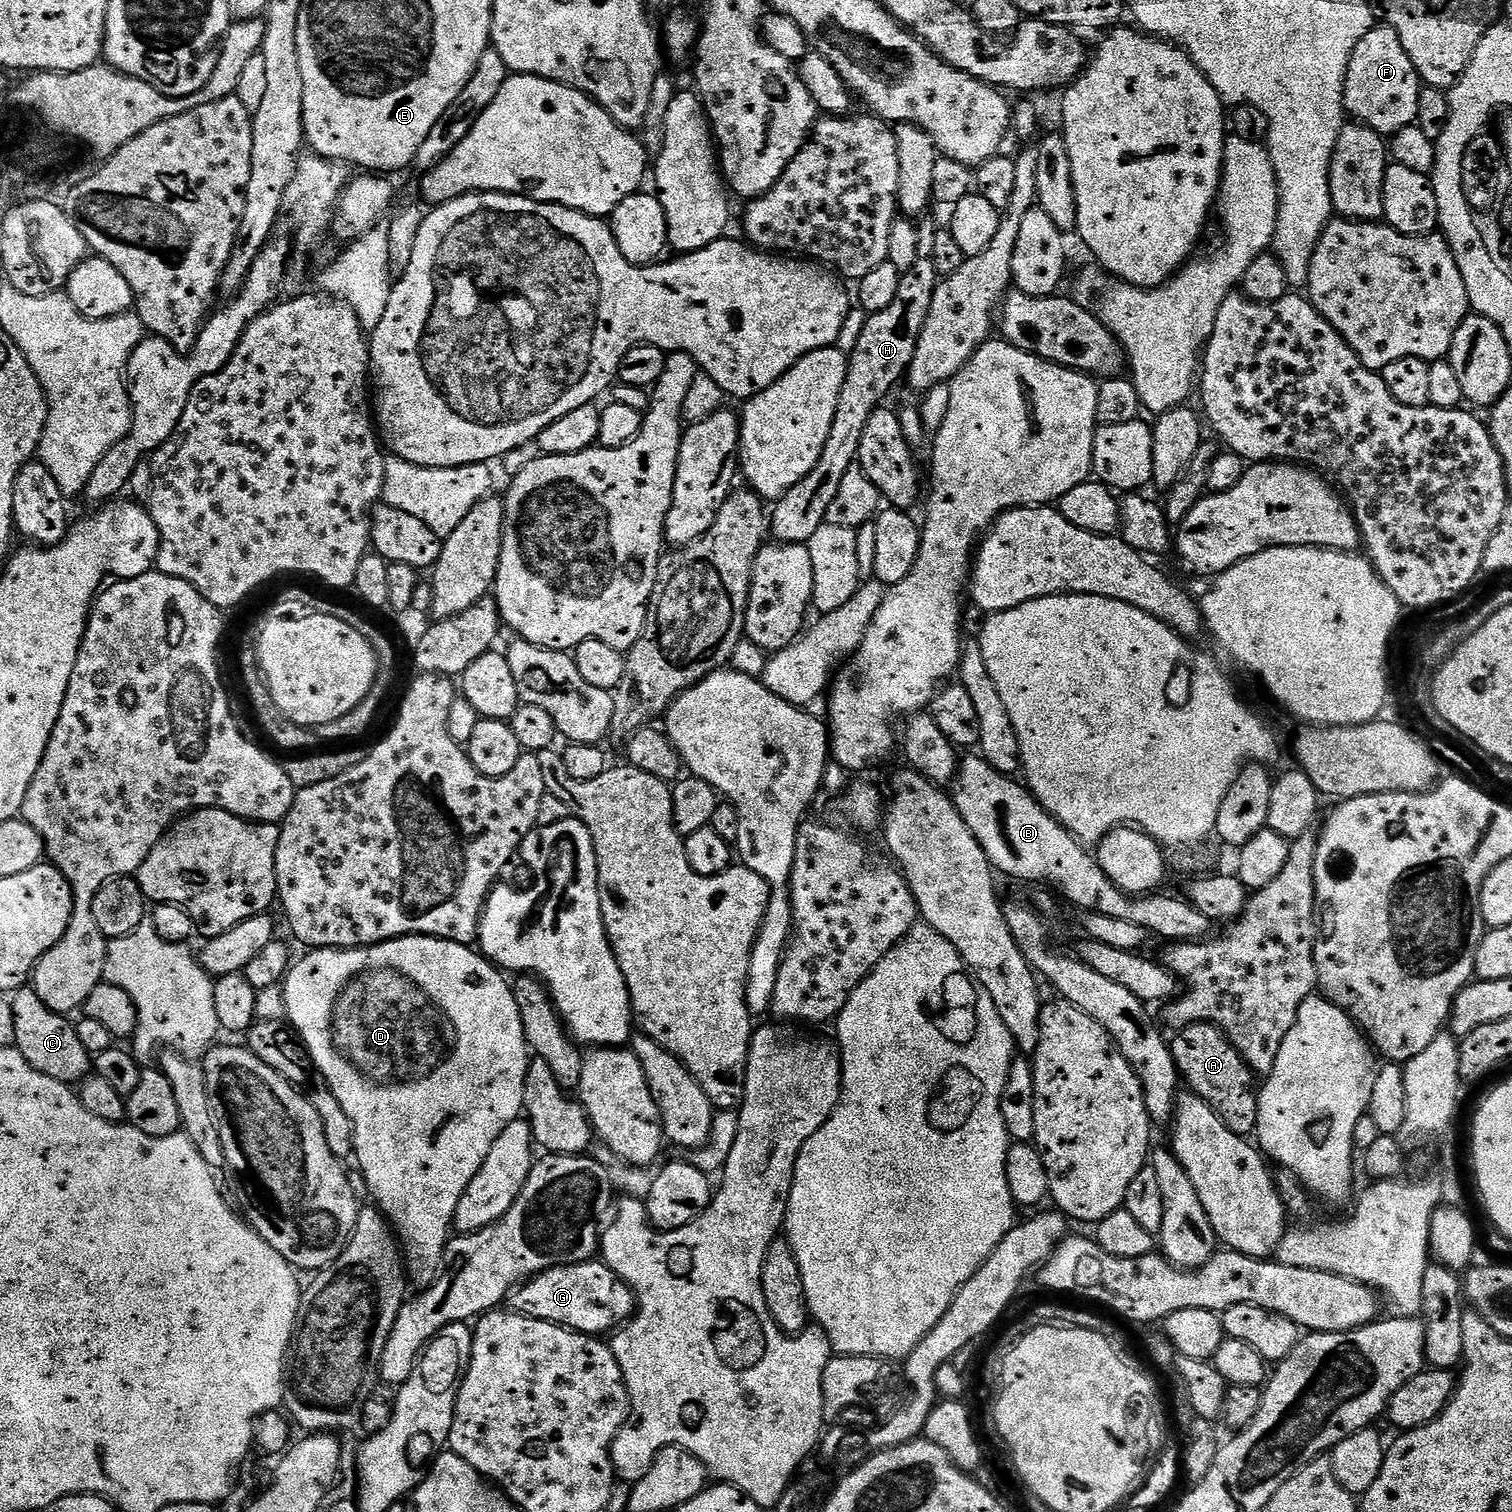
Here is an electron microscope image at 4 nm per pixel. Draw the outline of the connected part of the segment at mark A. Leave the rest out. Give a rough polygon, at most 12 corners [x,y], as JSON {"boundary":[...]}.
{"boundary":[[1216,1024],[1170,1043],[1180,1079],[1234,1134],[1258,1122],[1252,1069]]}

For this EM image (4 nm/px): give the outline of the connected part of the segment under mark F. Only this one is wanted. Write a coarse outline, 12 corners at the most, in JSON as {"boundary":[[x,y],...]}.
{"boundary":[[1393,28],[1350,54],[1344,111],[1391,138],[1416,123],[1420,75]]}

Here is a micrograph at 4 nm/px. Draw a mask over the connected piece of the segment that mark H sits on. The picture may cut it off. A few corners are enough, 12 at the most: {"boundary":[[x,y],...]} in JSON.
{"boundary":[[937,221],[918,262],[869,315],[814,470],[771,509],[781,544],[807,544],[857,463],[870,414],[907,377],[938,283]]}

